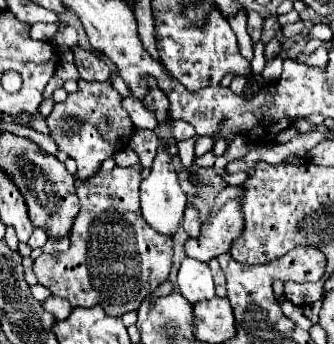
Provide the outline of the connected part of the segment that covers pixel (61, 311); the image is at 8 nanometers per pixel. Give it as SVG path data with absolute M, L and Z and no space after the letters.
M50 296L48 300L44 300L42 304L50 314L54 314L58 320L60 318L66 318L70 314L70 302L64 300L64 298L58 298L58 296Z

